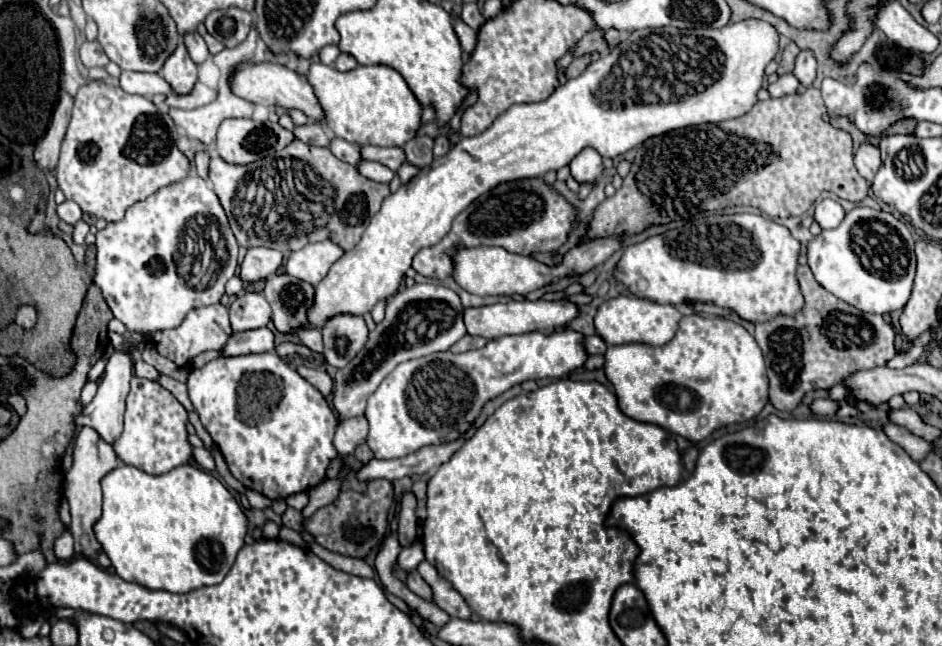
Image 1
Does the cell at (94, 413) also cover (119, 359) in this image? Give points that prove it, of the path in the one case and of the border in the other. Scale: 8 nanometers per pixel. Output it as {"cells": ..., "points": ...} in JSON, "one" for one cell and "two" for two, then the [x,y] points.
{"cells":"one","points":[[96,413]]}

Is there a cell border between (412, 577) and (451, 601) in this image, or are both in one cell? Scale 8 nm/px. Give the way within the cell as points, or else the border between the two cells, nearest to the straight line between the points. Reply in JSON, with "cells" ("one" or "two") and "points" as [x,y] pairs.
{"cells":"two","points":[[417,571],[419,571],[419,574],[427,581],[427,584],[431,586],[434,594],[434,601]]}

